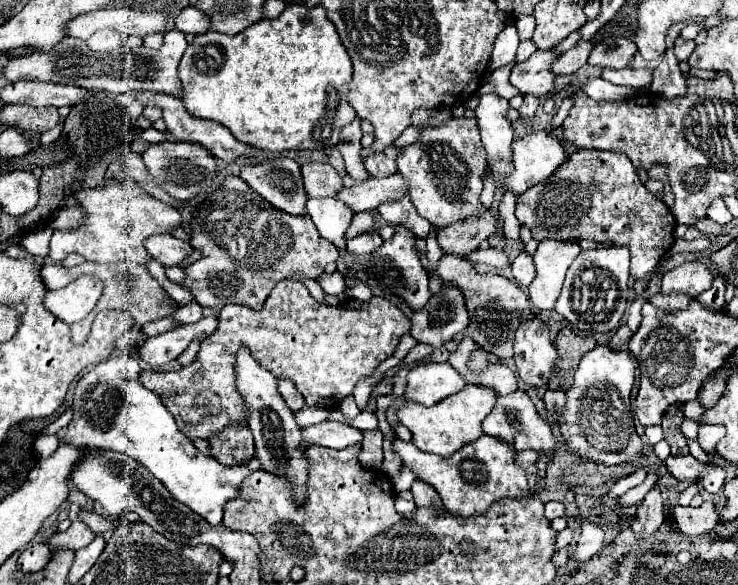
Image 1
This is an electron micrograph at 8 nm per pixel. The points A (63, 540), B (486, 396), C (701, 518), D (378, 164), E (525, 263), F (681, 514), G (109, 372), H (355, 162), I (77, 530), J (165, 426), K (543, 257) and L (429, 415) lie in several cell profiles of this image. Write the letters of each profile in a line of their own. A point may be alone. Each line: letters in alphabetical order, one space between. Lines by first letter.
A I
B L
C F
D
E
G J
H
K

